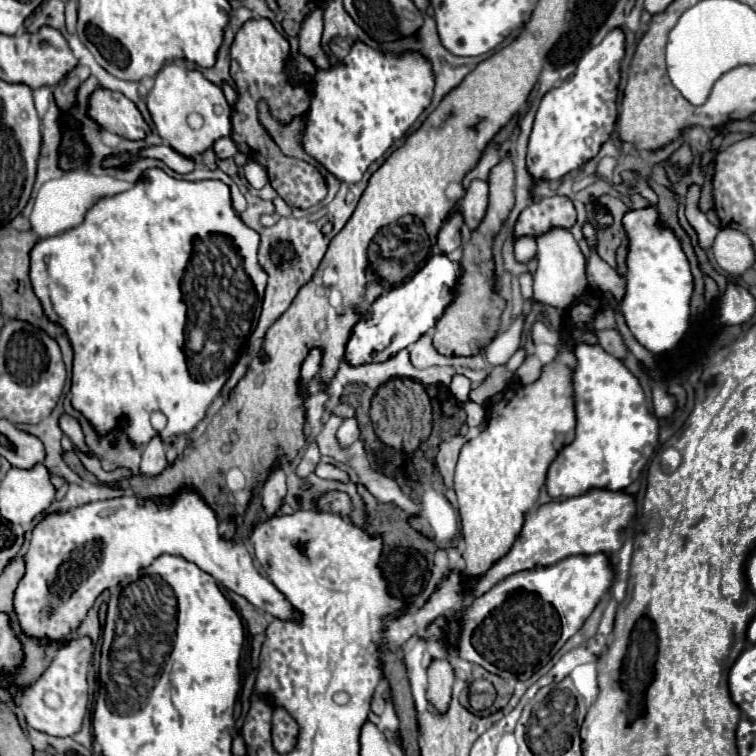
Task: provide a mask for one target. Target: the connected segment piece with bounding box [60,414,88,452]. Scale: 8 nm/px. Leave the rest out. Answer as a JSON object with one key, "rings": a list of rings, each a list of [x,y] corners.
{"rings":[[[64,414],[64,416],[60,418],[60,428],[64,430],[64,434],[66,434],[80,450],[88,452],[88,446],[84,444],[84,434],[82,434],[82,430],[80,430],[78,420],[74,420],[74,418],[70,418],[70,416]]]}

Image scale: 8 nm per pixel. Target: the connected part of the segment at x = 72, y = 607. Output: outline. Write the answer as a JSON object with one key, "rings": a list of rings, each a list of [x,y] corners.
{"rings":[[[184,488],[174,498],[162,498],[158,502],[140,500],[134,494],[126,494],[122,498],[104,502],[88,502],[66,512],[44,514],[44,518],[32,528],[30,548],[24,554],[26,572],[14,592],[14,612],[22,632],[30,638],[36,638],[42,646],[56,640],[70,640],[104,590],[116,586],[122,578],[132,576],[140,568],[146,568],[154,558],[162,554],[184,556],[186,560],[208,572],[212,578],[216,578],[224,588],[244,596],[252,606],[270,612],[272,616],[278,616],[282,620],[298,618],[298,612],[288,604],[284,594],[280,594],[278,588],[254,566],[254,560],[244,544],[228,542],[218,534],[218,518],[214,510],[210,510],[210,506],[202,500],[202,496],[198,496],[190,488]]]}

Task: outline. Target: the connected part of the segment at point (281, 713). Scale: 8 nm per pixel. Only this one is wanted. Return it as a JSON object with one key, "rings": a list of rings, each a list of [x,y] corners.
{"rings":[[[276,708],[272,716],[272,744],[276,752],[288,754],[290,750],[294,750],[296,738],[298,738],[296,720],[284,708]]]}

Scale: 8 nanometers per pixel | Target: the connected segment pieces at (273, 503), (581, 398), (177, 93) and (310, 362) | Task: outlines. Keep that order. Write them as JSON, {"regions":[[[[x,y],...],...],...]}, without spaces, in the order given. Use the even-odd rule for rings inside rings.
{"regions":[[[[276,468],[268,476],[268,480],[260,492],[260,504],[264,510],[264,518],[272,518],[272,516],[280,514],[284,496],[286,496],[286,476],[284,476],[282,468]]],[[[578,344],[574,354],[580,362],[580,370],[574,374],[574,396],[576,396],[576,436],[572,444],[566,444],[558,458],[552,462],[546,478],[546,488],[552,498],[570,498],[588,492],[590,488],[608,488],[608,490],[624,490],[630,486],[648,458],[652,456],[654,448],[658,446],[658,418],[654,418],[648,408],[644,406],[644,390],[636,376],[612,354],[608,354],[600,344],[588,346]]],[[[174,64],[162,66],[162,70],[156,74],[154,88],[148,94],[148,110],[160,138],[168,142],[168,146],[172,146],[176,152],[188,158],[194,158],[196,154],[206,152],[208,148],[212,148],[212,144],[218,138],[230,136],[230,130],[232,130],[230,106],[222,94],[222,88],[208,82],[198,70],[184,72]],[[190,112],[198,112],[204,118],[202,128],[194,130],[186,124],[186,118]]],[[[314,348],[302,364],[302,376],[300,376],[302,384],[308,384],[316,376],[316,372],[320,370],[320,360],[322,360],[322,352],[318,348]]]]}

